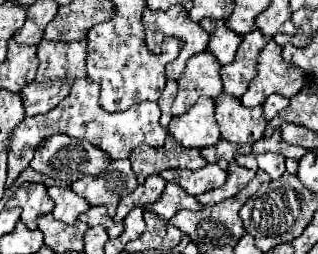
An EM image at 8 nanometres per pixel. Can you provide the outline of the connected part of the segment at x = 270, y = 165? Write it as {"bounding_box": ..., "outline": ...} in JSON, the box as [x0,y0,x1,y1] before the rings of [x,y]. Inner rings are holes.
{"bounding_box":[257,153,285,179],"outline":[[[263,153],[257,159],[259,159],[259,167],[271,179],[279,179],[285,173],[285,157],[281,153]]]}

